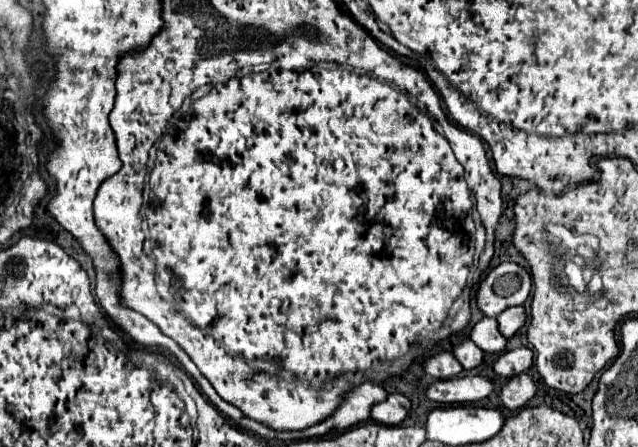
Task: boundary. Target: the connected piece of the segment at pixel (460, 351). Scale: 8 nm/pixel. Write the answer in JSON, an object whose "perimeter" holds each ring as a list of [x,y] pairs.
{"perimeter":[[[466,339],[466,341],[462,341],[462,343],[458,343],[458,345],[454,347],[454,357],[458,359],[458,363],[460,363],[464,369],[474,369],[474,367],[478,367],[478,365],[482,363],[484,351],[482,351],[474,341]]]}

